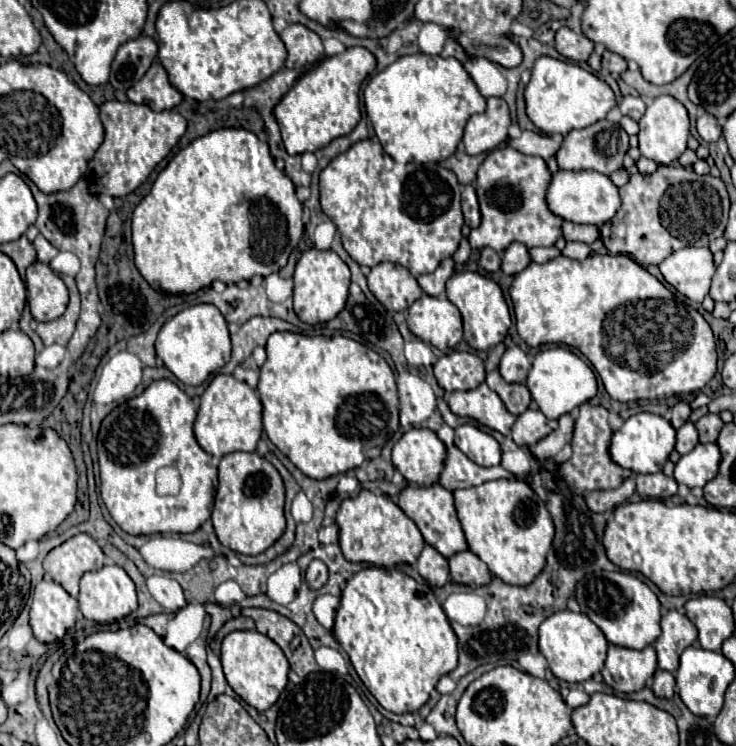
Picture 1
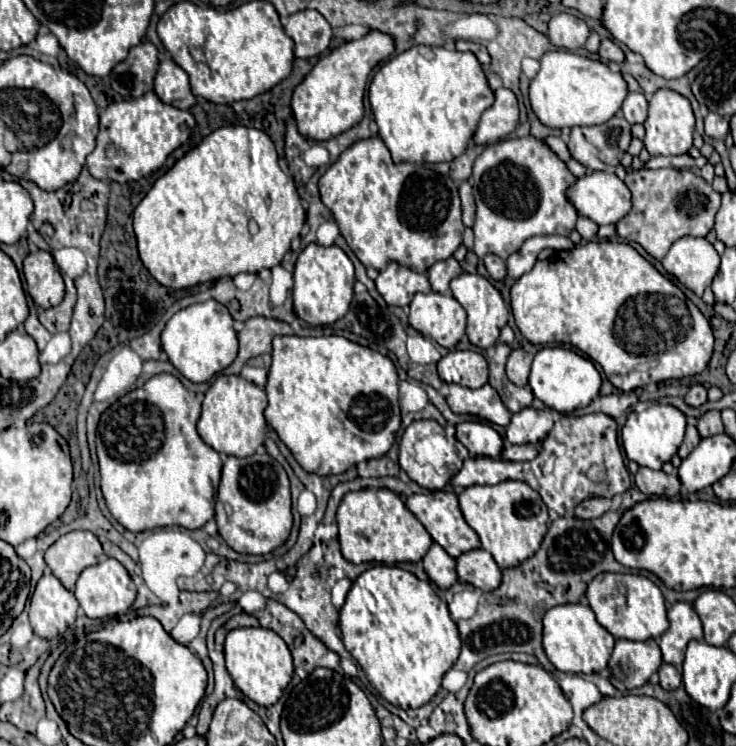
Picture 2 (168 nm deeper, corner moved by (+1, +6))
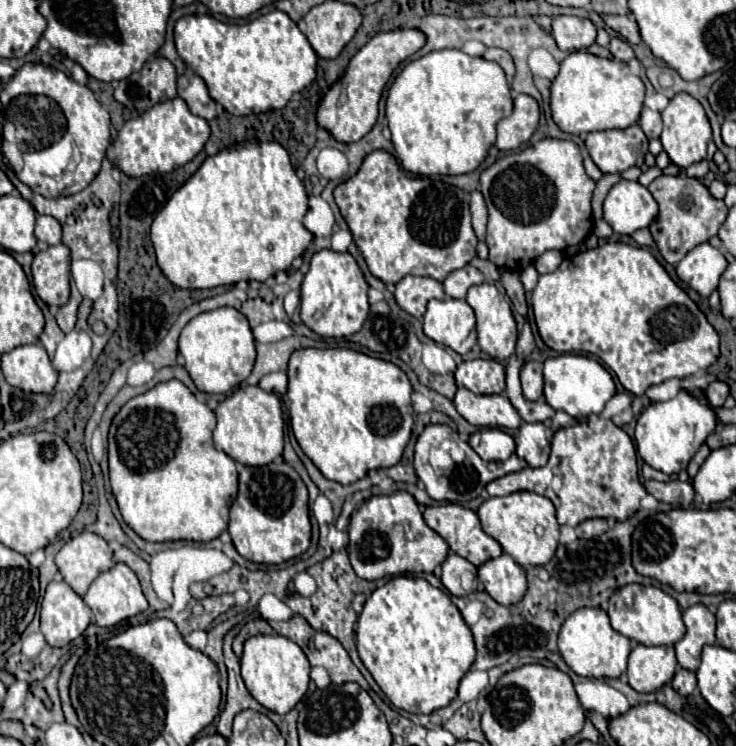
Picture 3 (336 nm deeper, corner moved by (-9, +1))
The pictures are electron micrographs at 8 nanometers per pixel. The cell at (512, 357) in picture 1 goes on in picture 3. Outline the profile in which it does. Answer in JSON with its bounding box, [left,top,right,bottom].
[520,362,544,400]

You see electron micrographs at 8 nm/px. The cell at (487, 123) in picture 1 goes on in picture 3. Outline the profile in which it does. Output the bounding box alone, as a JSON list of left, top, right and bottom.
[496,94,540,152]

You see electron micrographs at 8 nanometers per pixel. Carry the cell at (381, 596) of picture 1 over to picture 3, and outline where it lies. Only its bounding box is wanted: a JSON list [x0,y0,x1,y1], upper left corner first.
[356,576,476,714]

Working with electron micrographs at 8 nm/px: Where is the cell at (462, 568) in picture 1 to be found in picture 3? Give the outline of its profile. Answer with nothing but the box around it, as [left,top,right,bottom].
[478,554,528,606]

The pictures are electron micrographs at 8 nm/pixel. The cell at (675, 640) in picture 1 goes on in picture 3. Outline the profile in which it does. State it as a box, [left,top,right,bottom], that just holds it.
[676,604,716,670]

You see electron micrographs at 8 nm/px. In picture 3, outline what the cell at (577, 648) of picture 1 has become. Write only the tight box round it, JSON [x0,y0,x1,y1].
[558,608,630,678]

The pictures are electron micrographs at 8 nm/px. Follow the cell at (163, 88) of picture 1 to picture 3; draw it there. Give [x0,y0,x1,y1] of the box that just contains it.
[178,74,216,120]

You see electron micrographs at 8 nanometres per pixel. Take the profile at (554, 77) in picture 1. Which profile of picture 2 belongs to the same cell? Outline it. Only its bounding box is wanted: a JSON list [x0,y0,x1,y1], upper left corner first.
[530,51,628,129]

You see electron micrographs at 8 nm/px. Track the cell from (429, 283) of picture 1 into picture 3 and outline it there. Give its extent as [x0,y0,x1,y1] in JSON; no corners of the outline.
[442,266,484,298]

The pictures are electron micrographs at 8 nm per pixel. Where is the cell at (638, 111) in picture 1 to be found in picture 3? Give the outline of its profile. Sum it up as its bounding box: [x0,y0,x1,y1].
[638,108,662,138]

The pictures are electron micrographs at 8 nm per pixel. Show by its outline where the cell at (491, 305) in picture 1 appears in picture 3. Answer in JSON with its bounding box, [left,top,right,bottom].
[466,284,518,362]

